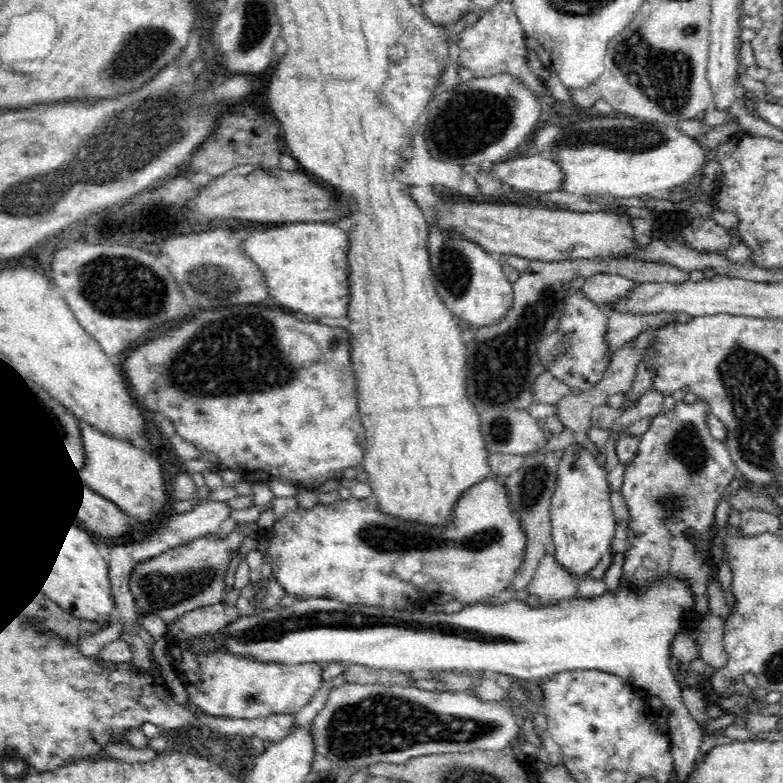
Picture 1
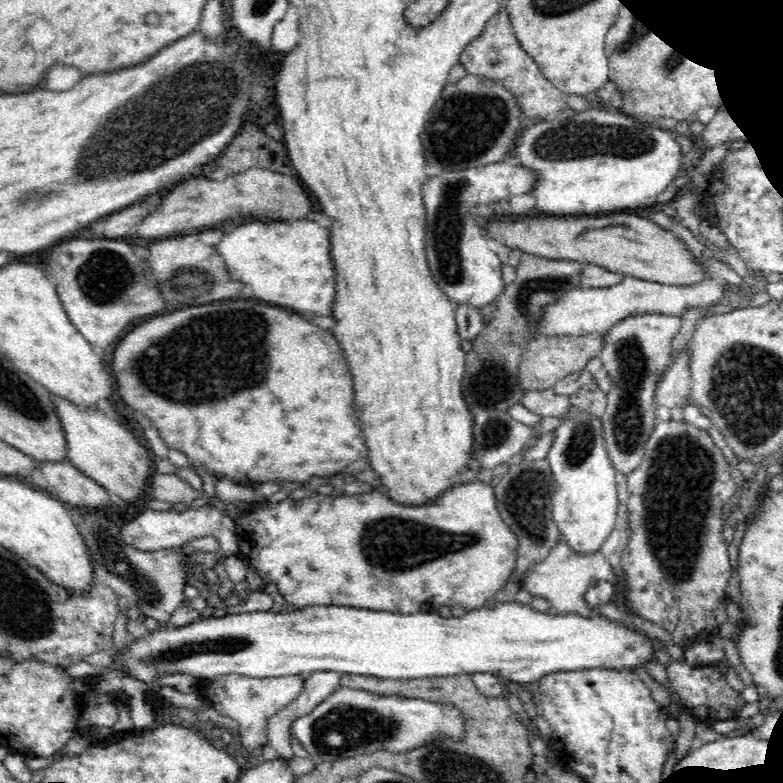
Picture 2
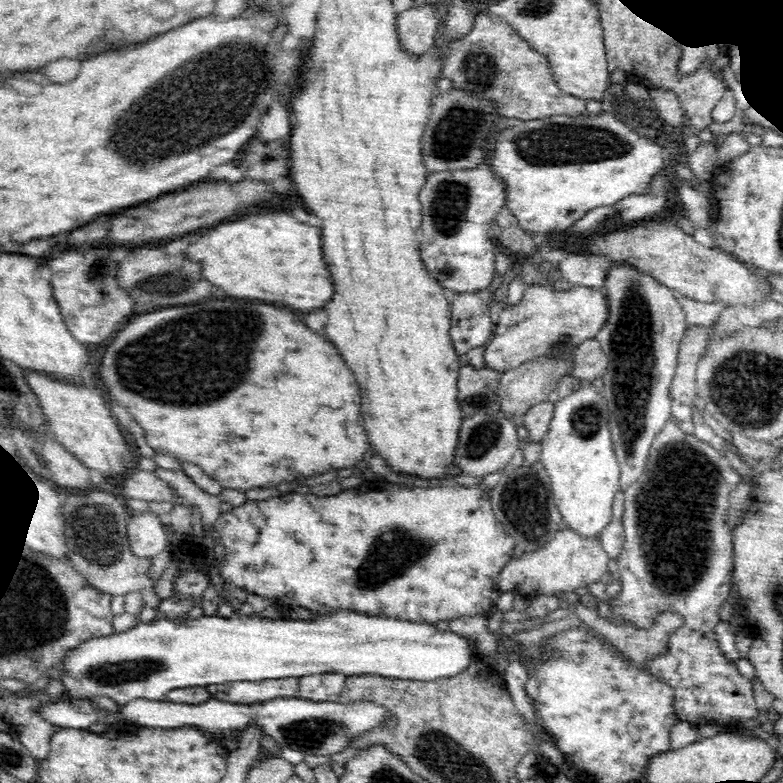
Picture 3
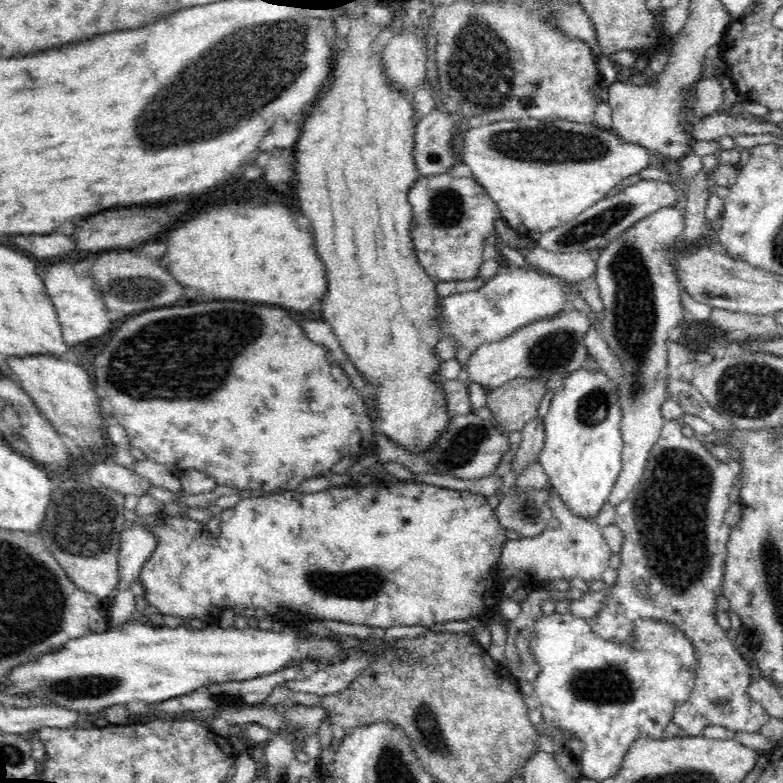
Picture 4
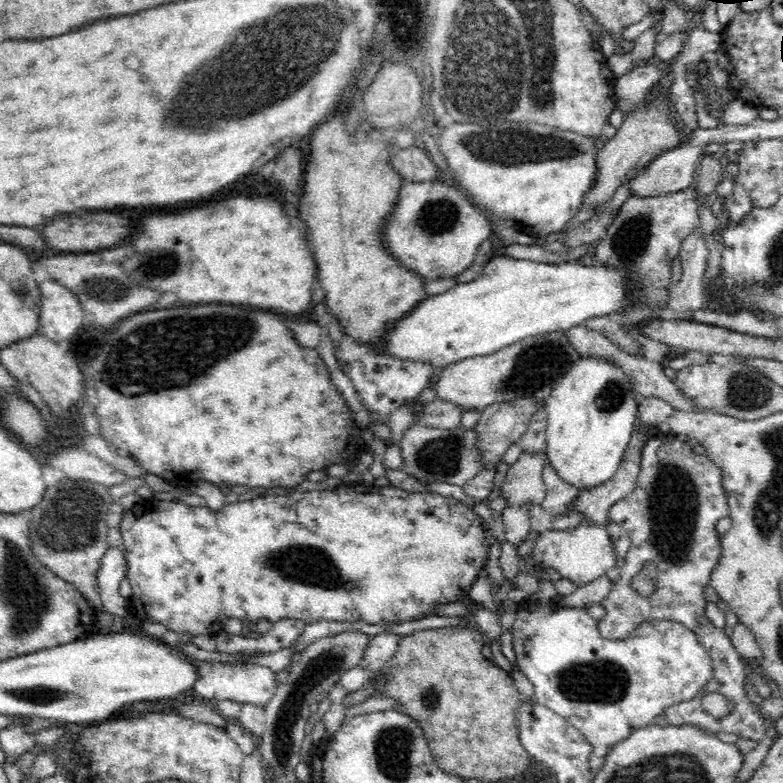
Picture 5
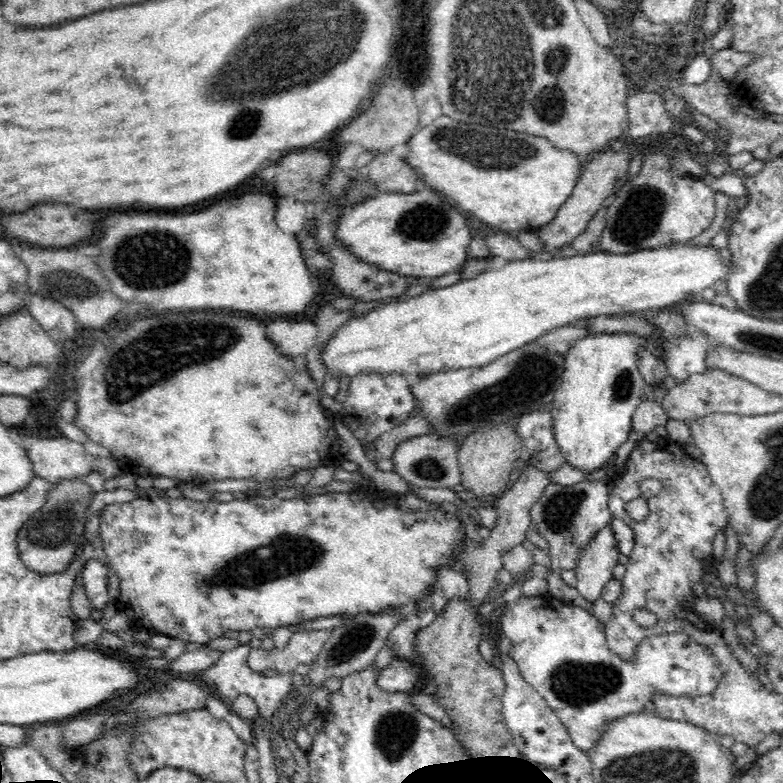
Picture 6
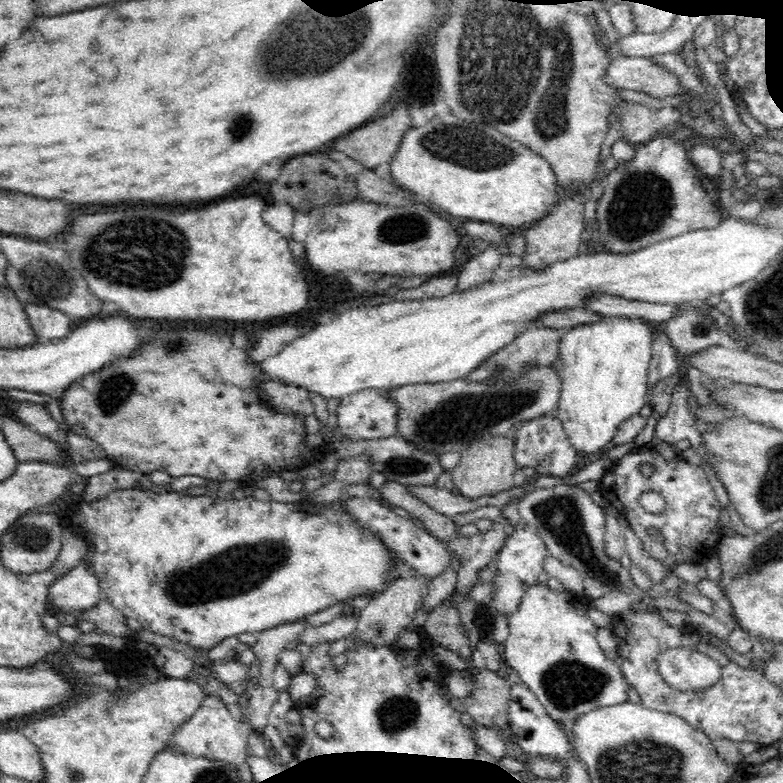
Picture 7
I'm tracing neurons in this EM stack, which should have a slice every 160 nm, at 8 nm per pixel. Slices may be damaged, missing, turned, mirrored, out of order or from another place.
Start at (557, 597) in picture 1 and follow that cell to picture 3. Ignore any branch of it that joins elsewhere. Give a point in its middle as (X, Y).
(568, 562)

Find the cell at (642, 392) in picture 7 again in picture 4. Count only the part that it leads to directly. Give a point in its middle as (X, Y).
(582, 454)

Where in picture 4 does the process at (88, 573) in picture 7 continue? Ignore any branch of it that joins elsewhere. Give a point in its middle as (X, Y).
(137, 544)

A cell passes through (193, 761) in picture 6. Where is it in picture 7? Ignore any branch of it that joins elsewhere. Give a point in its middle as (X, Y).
(212, 733)

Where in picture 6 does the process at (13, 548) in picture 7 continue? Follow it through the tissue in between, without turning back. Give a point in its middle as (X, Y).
(48, 541)

